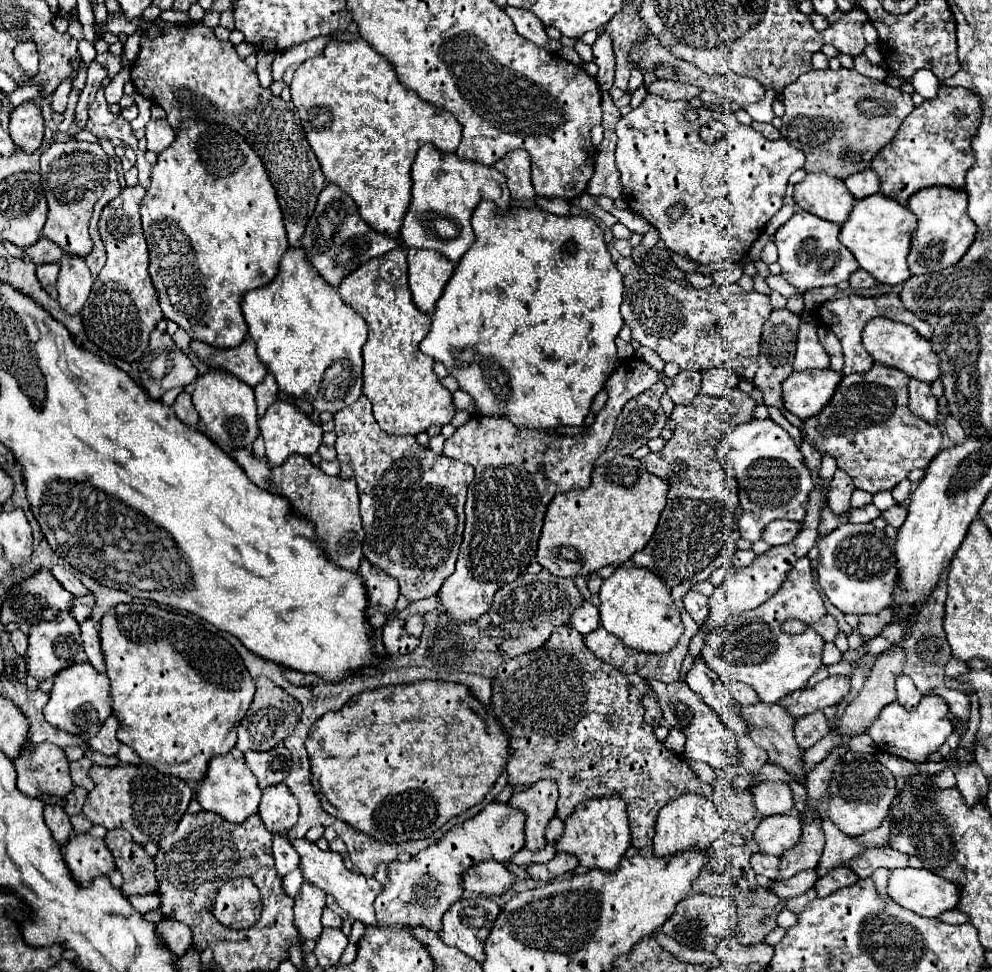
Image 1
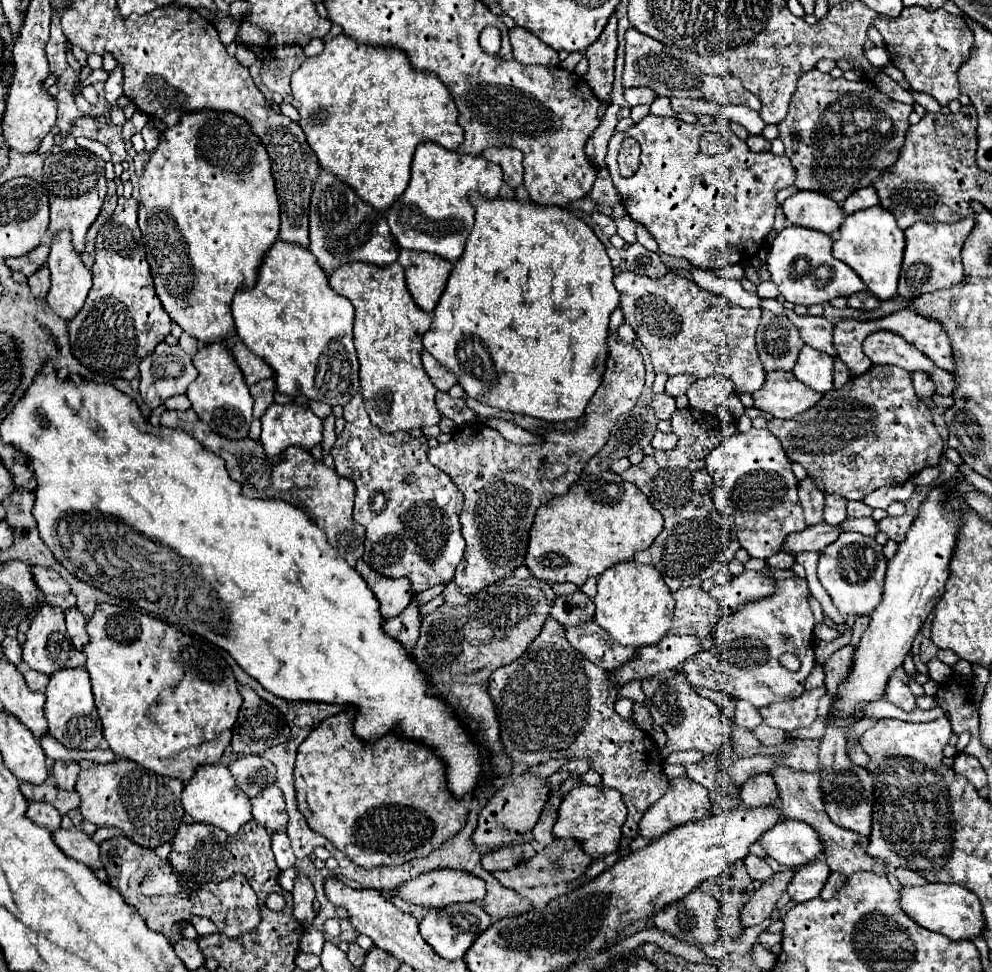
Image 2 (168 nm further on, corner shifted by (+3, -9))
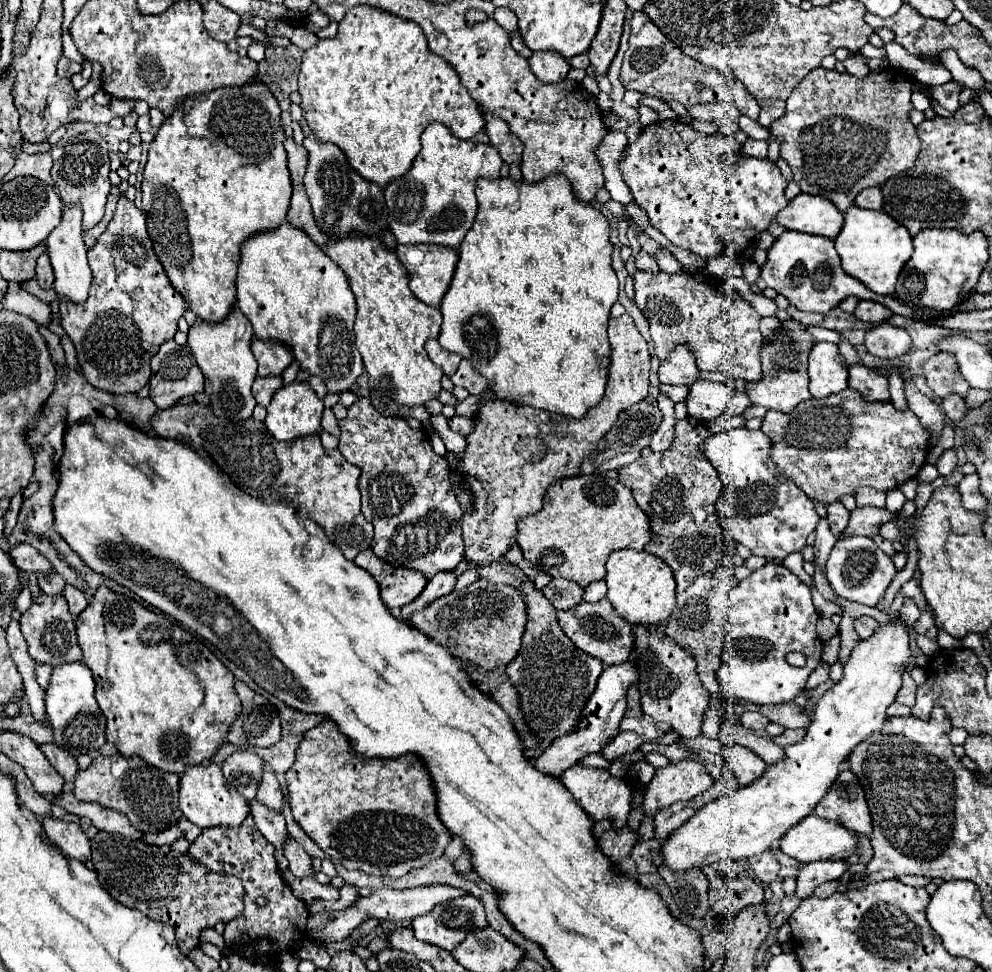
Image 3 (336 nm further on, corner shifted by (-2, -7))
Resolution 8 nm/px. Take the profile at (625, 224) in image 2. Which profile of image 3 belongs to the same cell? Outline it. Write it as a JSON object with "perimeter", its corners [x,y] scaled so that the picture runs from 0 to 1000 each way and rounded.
{"perimeter":[[[650,239],[644,241],[644,251],[646,251],[646,257],[652,259],[654,263],[660,263],[662,259],[666,259],[666,253],[664,253],[660,247],[656,247]]]}

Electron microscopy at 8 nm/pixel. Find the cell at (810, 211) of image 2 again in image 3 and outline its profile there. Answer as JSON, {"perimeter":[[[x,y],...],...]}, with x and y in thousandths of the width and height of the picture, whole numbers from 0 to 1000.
{"perimeter":[[[805,200],[783,220],[783,228],[791,237],[826,241],[842,247],[850,233],[850,220],[830,202]]]}

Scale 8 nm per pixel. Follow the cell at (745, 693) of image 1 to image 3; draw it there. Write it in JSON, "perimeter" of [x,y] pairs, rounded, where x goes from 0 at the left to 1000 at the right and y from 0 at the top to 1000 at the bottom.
{"perimeter":[[[749,733],[747,735],[747,745],[751,749],[755,749],[755,751],[765,753],[765,751],[769,751],[775,745],[775,741],[771,741],[771,737],[767,737],[765,733]]]}

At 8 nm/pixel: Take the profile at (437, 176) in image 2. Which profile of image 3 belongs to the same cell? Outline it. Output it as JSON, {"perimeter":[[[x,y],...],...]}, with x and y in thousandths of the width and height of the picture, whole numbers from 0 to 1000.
{"perimeter":[[[434,126],[426,134],[426,152],[416,165],[412,177],[392,187],[386,202],[392,214],[392,233],[402,251],[445,251],[463,255],[481,220],[479,185],[501,183],[505,175],[505,160],[499,150],[465,144],[453,136],[445,126]]]}

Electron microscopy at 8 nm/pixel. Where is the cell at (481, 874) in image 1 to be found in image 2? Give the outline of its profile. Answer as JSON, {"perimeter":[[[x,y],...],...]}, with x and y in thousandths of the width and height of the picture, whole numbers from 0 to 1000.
{"perimeter":[[[444,893],[411,905],[395,920],[421,932],[448,934],[460,928],[486,928],[490,922],[490,907],[470,895]]]}

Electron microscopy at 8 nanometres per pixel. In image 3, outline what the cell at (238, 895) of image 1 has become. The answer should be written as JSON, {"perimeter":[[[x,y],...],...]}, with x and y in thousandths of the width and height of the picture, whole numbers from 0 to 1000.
{"perimeter":[[[98,856],[92,864],[94,891],[102,912],[124,932],[140,936],[152,947],[168,949],[178,959],[184,981],[201,973],[201,961],[219,949],[233,949],[245,940],[245,909],[237,901],[219,899],[172,870],[152,870],[126,860]]]}

